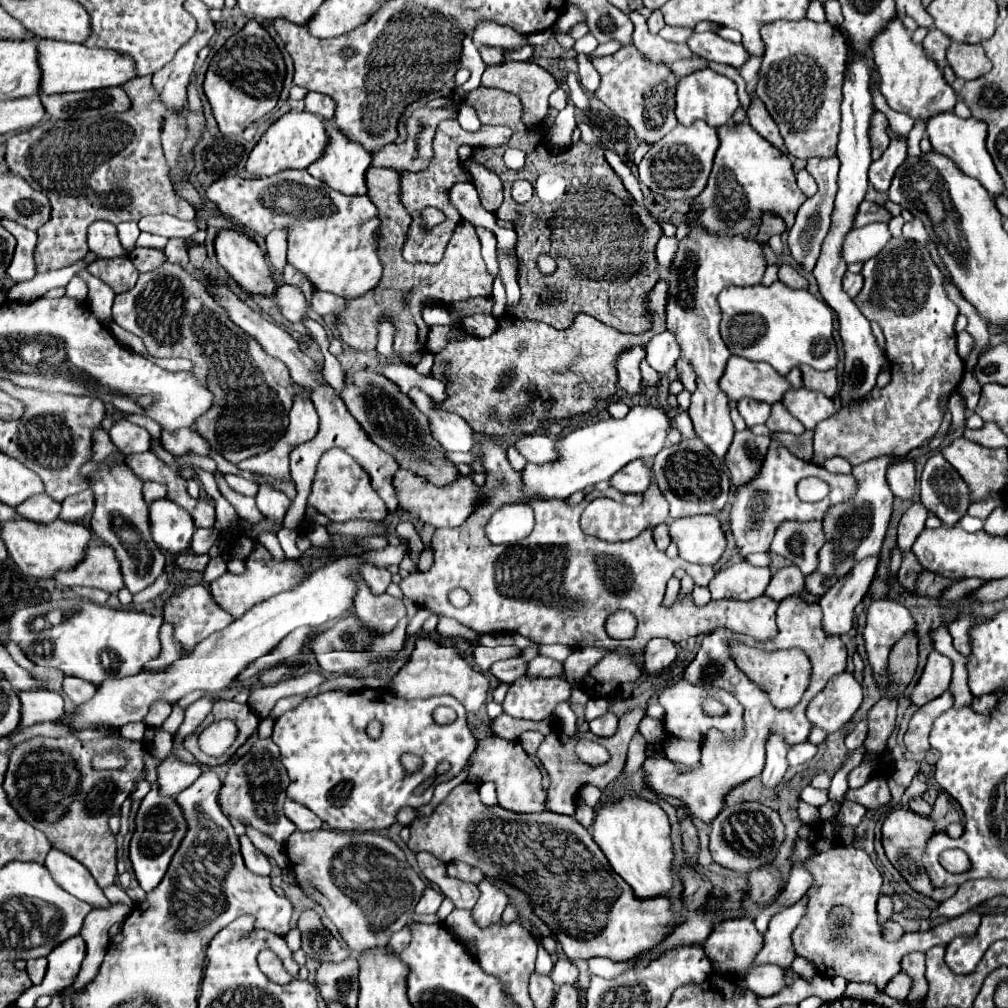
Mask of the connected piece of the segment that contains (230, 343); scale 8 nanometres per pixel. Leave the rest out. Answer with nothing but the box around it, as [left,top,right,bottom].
[113,261,309,463]

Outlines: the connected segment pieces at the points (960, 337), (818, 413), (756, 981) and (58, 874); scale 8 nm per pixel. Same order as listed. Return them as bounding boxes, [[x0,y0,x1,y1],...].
[[957,331,973,359],[781,387,835,429],[745,965,783,997],[45,849,109,909]]

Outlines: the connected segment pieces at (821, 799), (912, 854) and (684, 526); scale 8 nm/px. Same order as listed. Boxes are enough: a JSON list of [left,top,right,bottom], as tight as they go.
[[801,785,829,805],[883,809,955,901],[667,515,725,565]]

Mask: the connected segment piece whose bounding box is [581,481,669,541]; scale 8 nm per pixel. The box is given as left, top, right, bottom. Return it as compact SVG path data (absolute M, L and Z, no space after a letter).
M653 481L653 485L649 485L649 491L645 491L643 497L645 497L643 505L633 511L624 509L620 503L609 498L597 498L591 501L581 515L581 529L589 535L595 535L595 537L601 537L607 541L629 541L629 539L637 537L643 529L661 525L667 519L669 505L667 505L665 497L661 497L661 489L657 489L655 481Z

